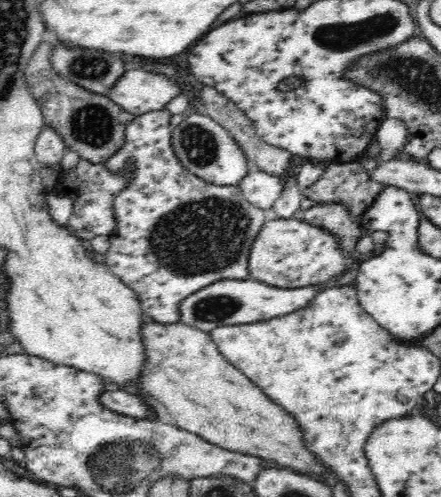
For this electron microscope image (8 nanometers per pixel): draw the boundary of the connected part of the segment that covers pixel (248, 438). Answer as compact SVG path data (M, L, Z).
M152 320L140 324L140 337L145 360L134 388L140 396L162 402L177 427L232 452L274 460L318 480L326 476L326 467L304 447L296 419L231 366L209 333L182 321L161 324Z

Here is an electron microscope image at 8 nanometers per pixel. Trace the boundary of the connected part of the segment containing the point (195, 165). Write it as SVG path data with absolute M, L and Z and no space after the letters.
M193 113L187 116L179 126L172 129L171 143L183 167L209 185L238 185L252 168L241 146L208 115Z

